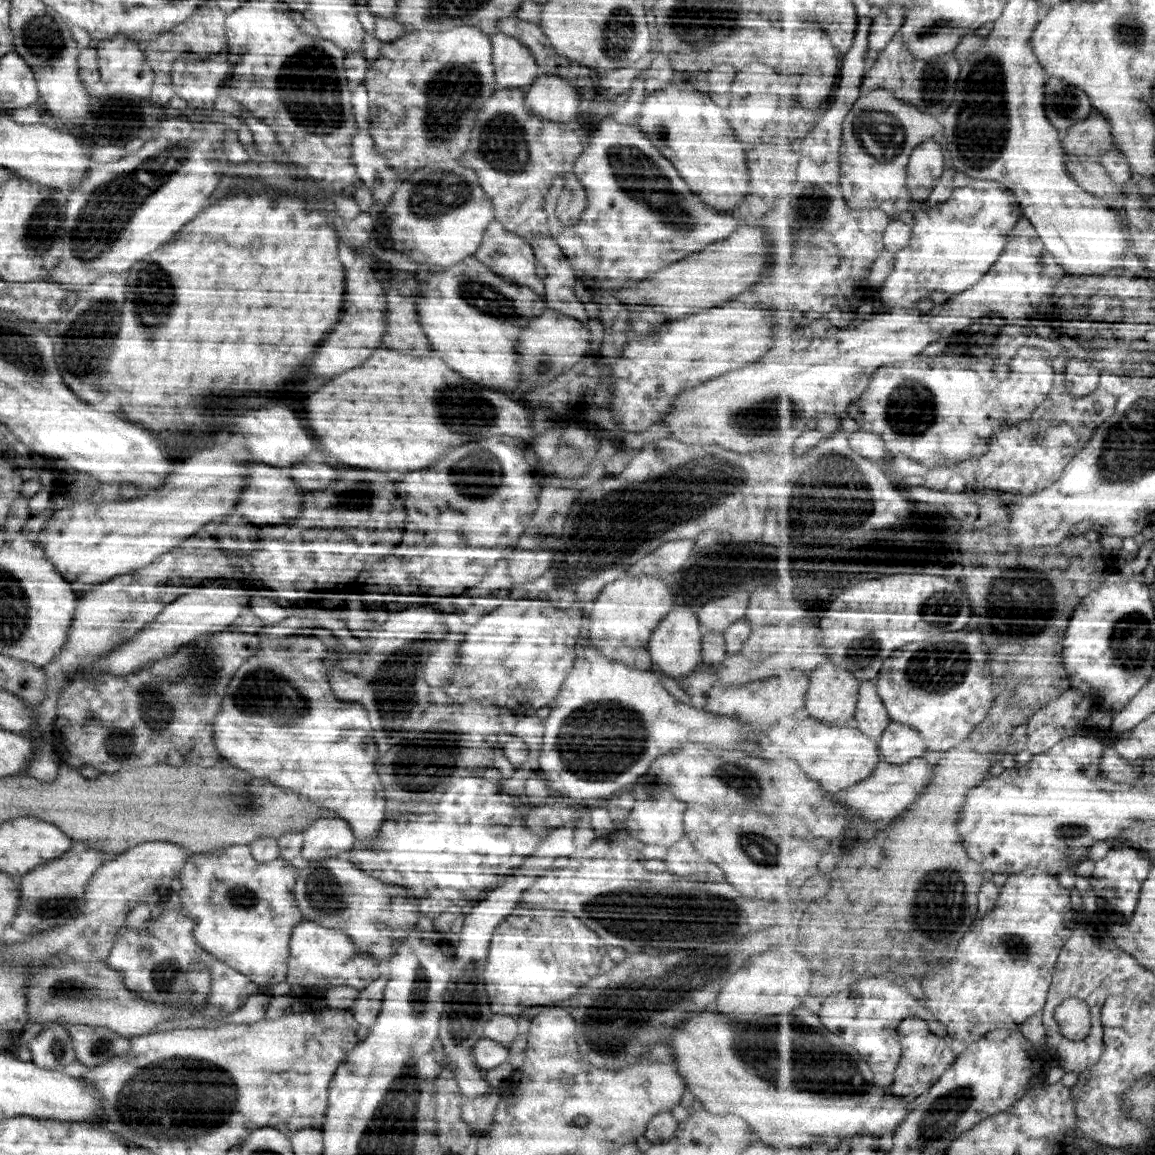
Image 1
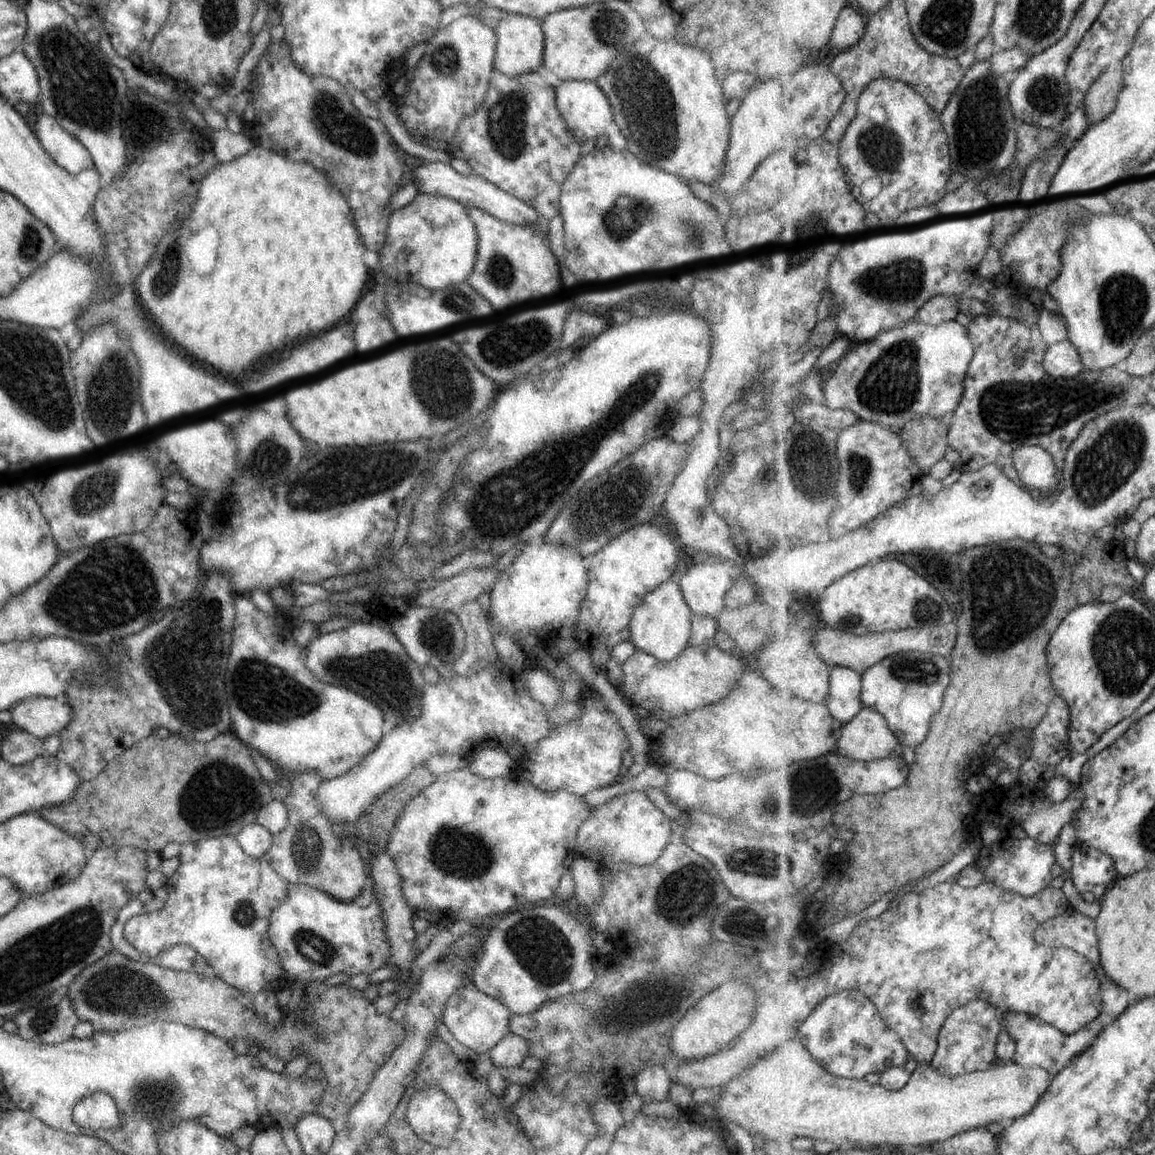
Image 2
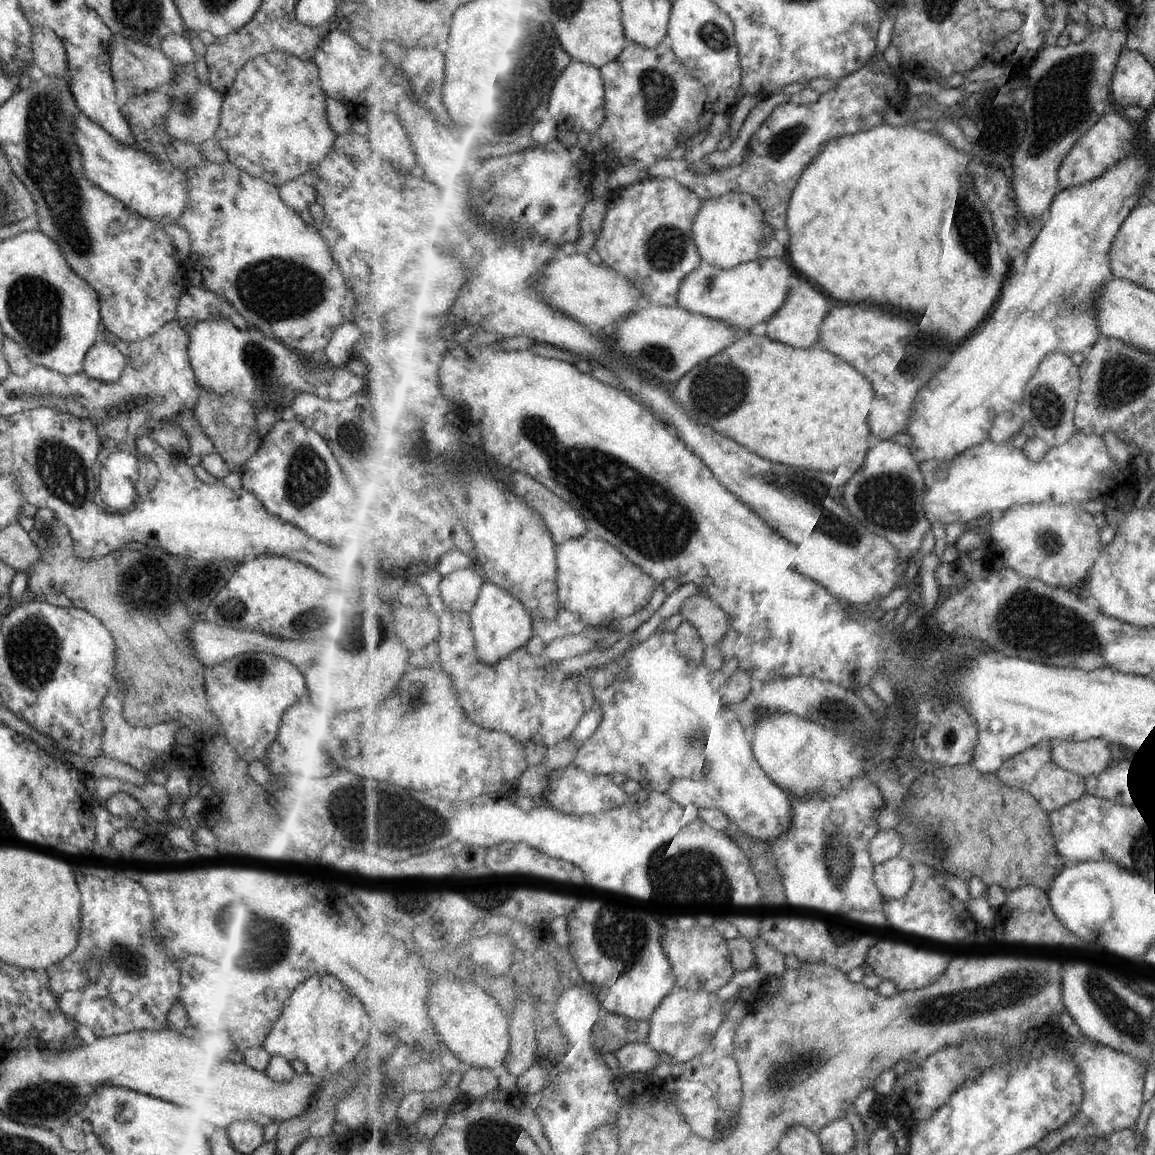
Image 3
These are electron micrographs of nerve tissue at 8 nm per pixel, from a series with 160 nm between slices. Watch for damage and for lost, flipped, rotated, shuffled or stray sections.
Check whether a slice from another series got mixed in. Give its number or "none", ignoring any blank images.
none

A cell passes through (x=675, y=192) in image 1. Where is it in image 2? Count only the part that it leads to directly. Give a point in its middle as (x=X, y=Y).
(x=621, y=221)

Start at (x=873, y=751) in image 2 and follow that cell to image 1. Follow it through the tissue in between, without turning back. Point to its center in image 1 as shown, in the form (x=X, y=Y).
(x=900, y=744)

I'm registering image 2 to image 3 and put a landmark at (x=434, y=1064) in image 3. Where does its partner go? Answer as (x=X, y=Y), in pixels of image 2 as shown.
(x=724, y=1080)

